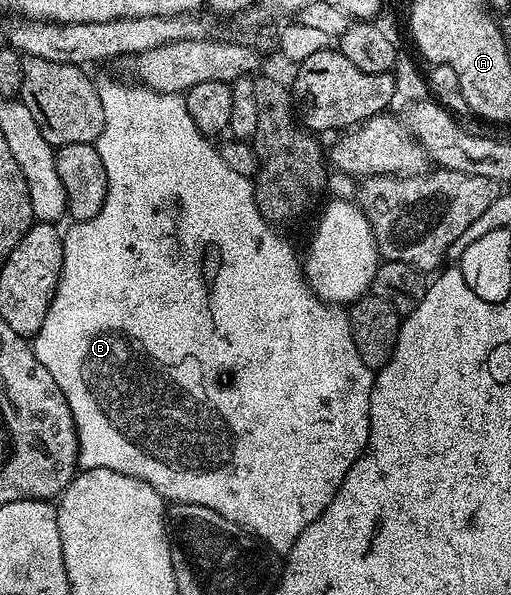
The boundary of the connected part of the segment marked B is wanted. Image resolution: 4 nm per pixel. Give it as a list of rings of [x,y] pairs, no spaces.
[[[112,77],[98,81],[96,90],[102,99],[104,130],[94,144],[106,167],[106,199],[94,219],[77,221],[69,233],[63,234],[60,282],[42,327],[30,341],[38,363],[50,371],[72,412],[80,444],[79,468],[113,469],[150,483],[169,502],[210,507],[210,511],[251,533],[257,542],[265,541],[273,554],[287,555],[296,537],[326,511],[342,479],[368,447],[373,370],[362,363],[362,355],[354,347],[347,312],[329,307],[308,288],[298,253],[296,257],[262,215],[253,182],[229,167],[219,148],[194,127],[183,96],[159,93],[139,83],[127,85]]]

